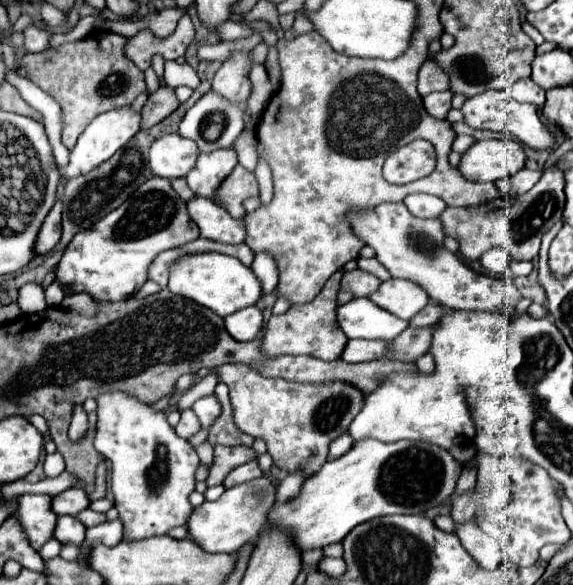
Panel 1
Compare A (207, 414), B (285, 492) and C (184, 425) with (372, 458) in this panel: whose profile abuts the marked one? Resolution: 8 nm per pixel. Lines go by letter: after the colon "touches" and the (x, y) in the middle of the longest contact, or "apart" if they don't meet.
A: apart
B: touches (295, 496)
C: apart

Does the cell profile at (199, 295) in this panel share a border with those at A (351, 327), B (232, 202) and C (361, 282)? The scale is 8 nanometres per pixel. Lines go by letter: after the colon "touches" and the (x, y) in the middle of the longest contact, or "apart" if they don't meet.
A: apart
B: apart
C: apart

